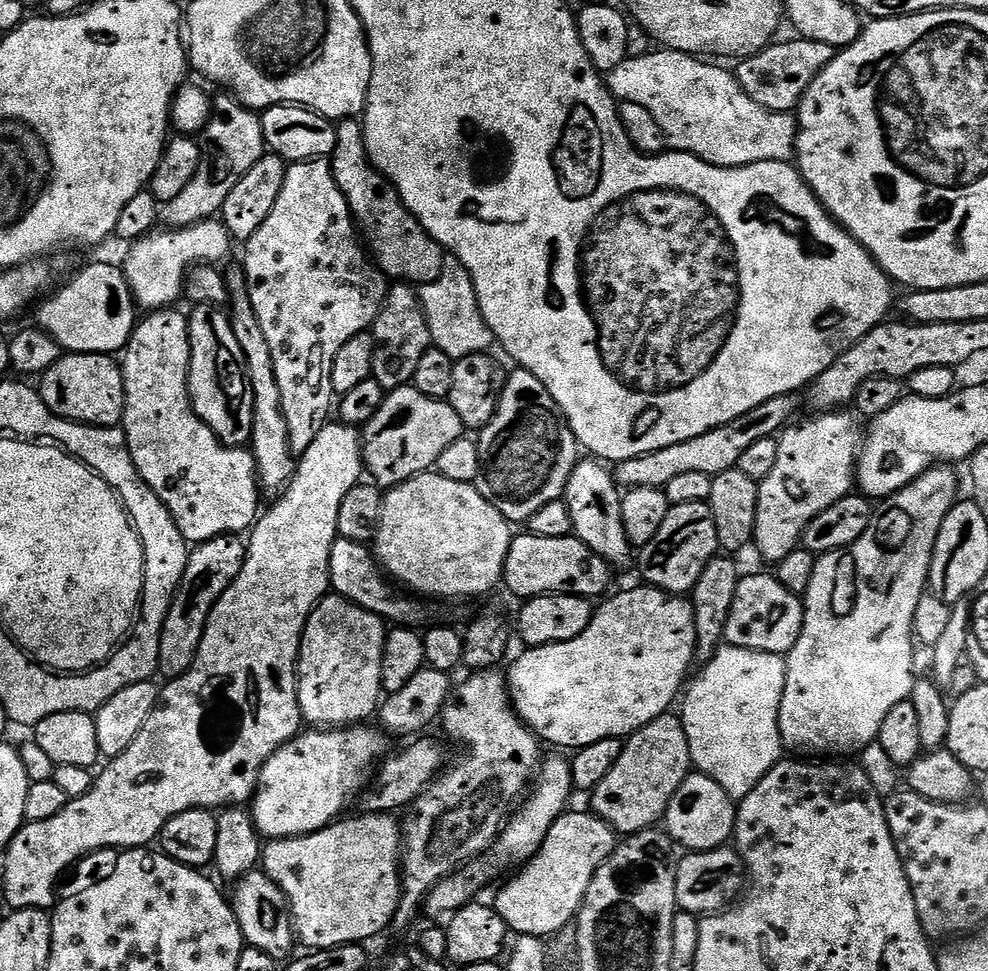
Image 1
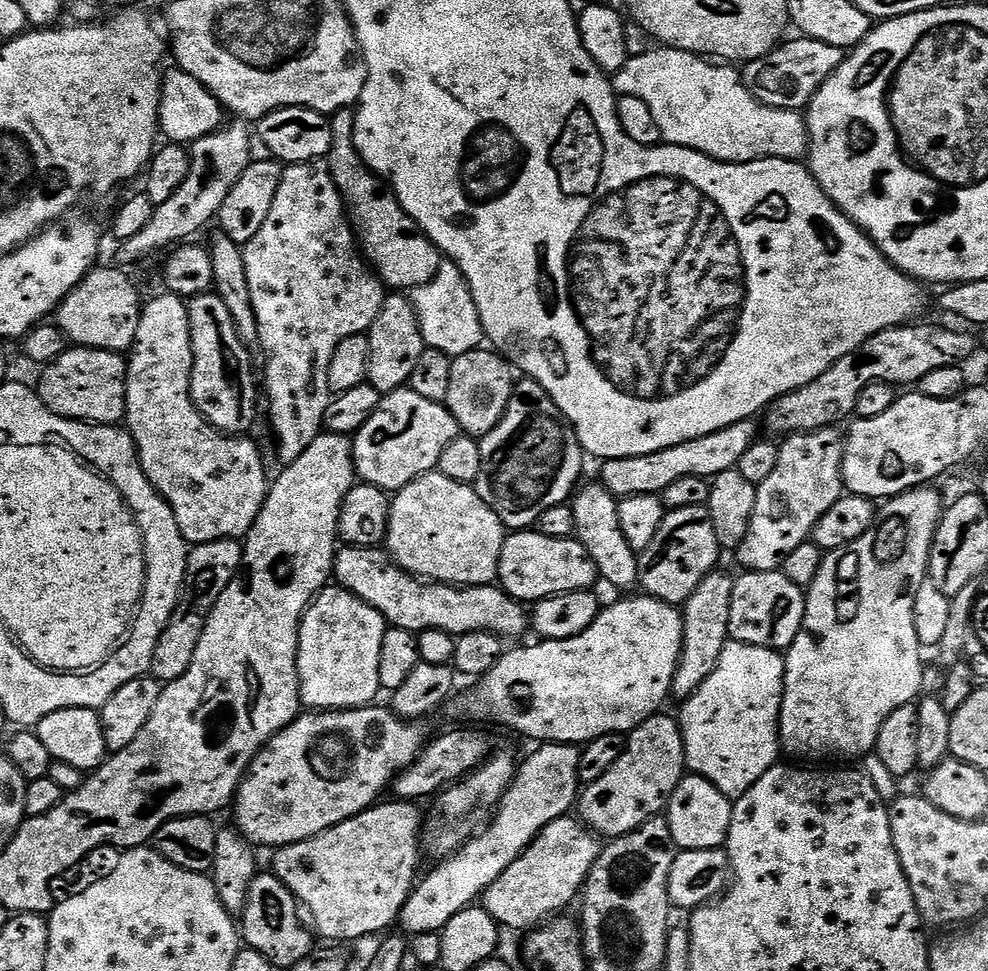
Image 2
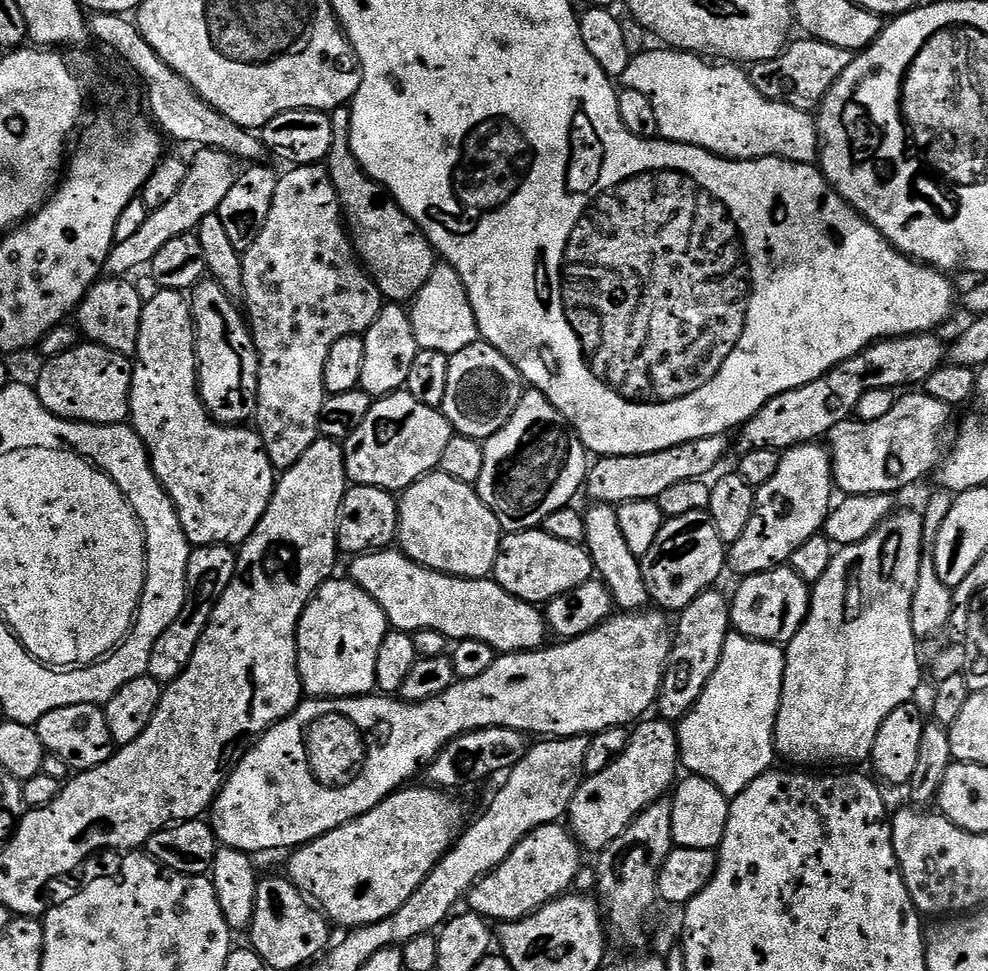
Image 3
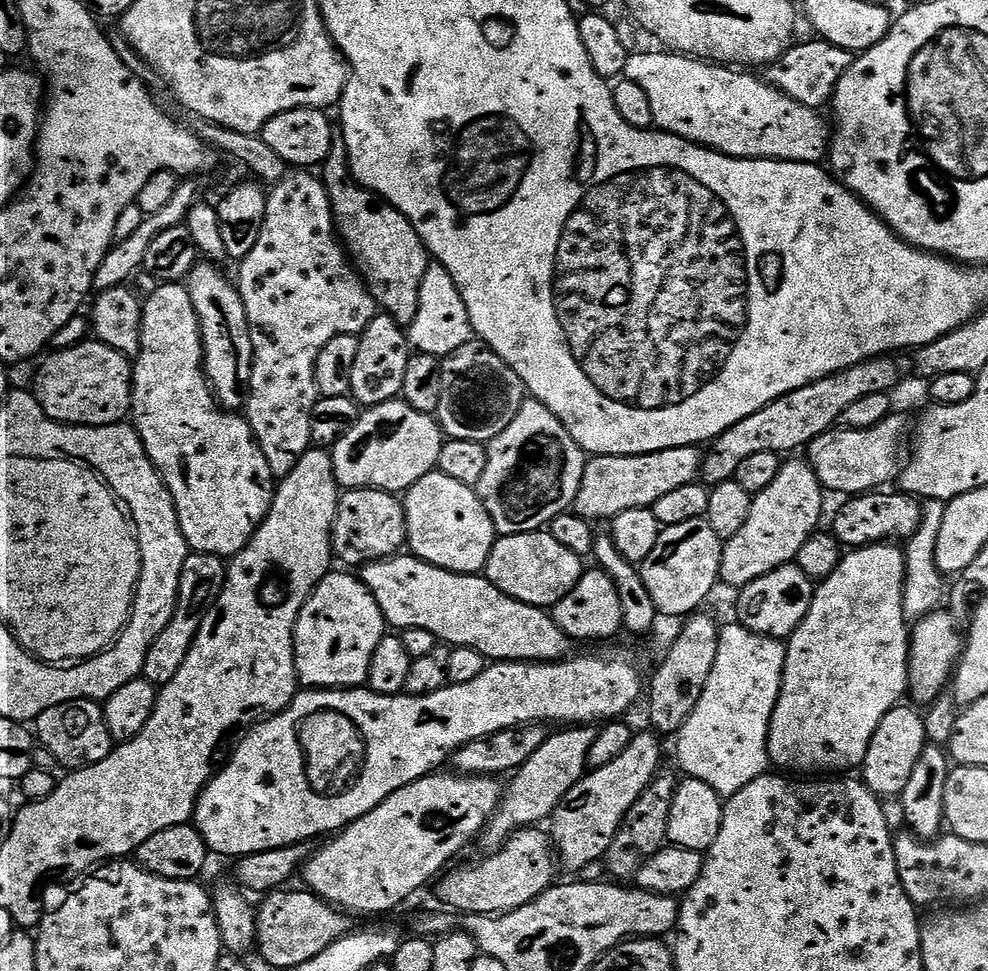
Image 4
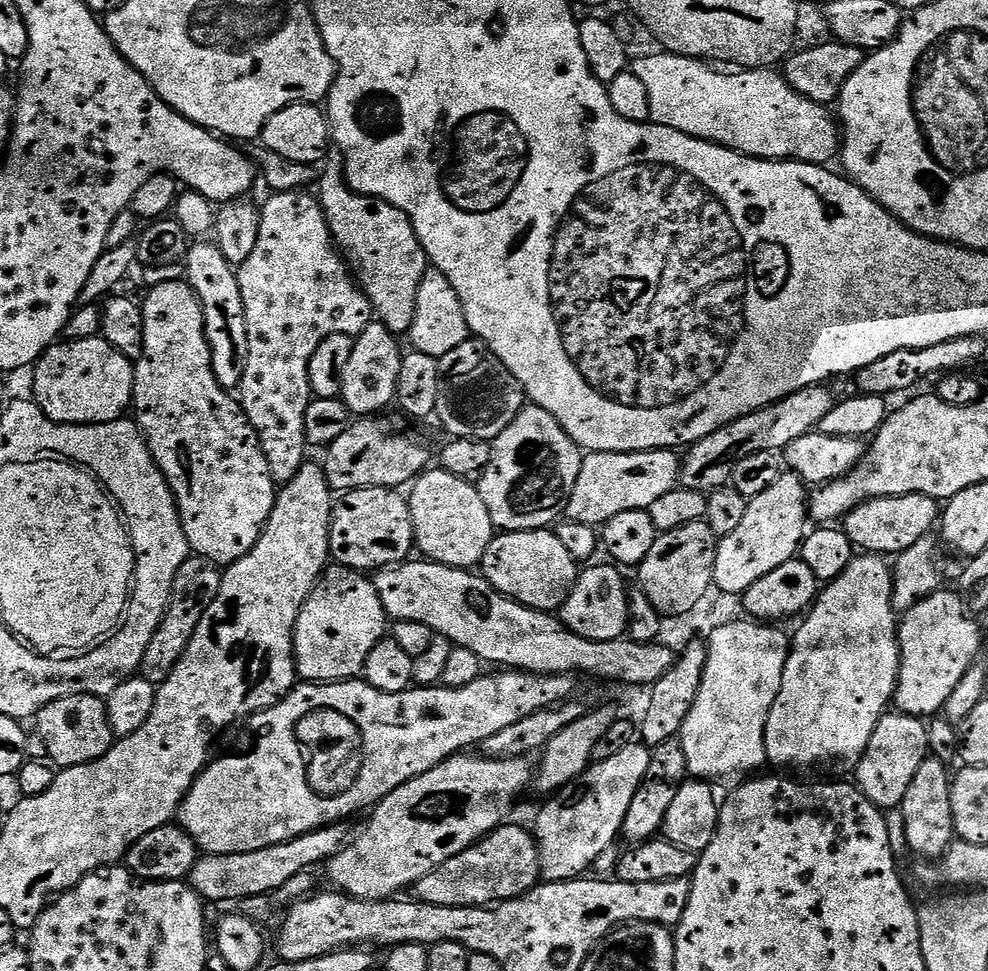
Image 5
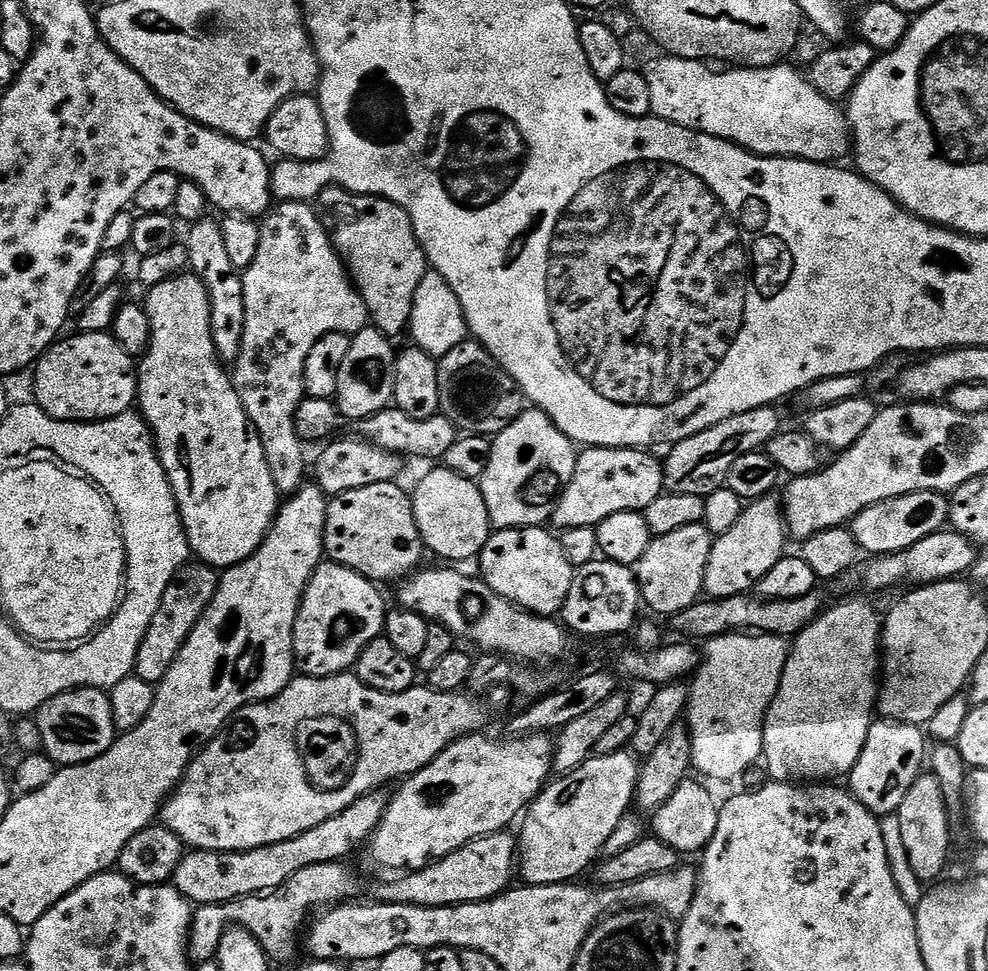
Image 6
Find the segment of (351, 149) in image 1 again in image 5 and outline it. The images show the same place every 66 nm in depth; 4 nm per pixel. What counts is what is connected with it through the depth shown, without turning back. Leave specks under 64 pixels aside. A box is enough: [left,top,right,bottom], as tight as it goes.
[318,155,430,334]

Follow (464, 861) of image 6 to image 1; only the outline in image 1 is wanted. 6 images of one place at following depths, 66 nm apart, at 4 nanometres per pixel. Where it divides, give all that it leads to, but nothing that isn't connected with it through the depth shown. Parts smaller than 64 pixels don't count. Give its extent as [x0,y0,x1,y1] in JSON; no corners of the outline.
[494,810,618,938]

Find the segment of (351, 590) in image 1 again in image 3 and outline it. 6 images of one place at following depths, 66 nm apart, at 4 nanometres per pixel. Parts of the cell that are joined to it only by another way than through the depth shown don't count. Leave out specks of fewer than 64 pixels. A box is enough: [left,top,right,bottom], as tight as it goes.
[347,550,550,654]

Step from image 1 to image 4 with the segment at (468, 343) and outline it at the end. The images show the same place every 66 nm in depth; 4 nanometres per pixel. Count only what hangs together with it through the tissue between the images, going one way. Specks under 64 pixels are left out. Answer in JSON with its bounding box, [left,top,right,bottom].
[406,263,474,358]

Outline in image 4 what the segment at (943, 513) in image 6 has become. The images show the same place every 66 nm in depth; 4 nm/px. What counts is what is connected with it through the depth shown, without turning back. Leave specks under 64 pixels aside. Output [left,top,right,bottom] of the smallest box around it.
[830,490,921,549]

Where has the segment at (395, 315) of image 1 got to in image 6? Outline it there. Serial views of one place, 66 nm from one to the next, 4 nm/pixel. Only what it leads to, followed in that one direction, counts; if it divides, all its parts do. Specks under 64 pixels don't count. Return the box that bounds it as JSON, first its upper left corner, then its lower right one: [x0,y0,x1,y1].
[334,326,398,421]

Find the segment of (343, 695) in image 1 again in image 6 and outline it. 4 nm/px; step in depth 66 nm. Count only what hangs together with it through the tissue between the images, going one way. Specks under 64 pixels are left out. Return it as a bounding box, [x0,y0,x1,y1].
[292,562,386,676]

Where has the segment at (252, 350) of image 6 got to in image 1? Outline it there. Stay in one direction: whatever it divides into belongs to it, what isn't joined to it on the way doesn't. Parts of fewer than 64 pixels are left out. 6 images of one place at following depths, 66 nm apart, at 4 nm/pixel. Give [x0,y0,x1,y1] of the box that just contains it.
[242,158,390,458]

